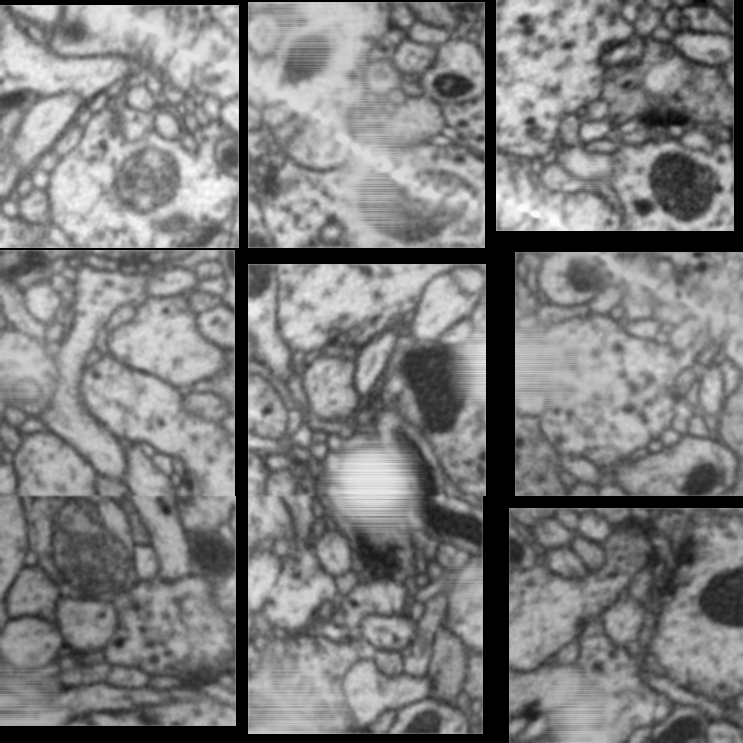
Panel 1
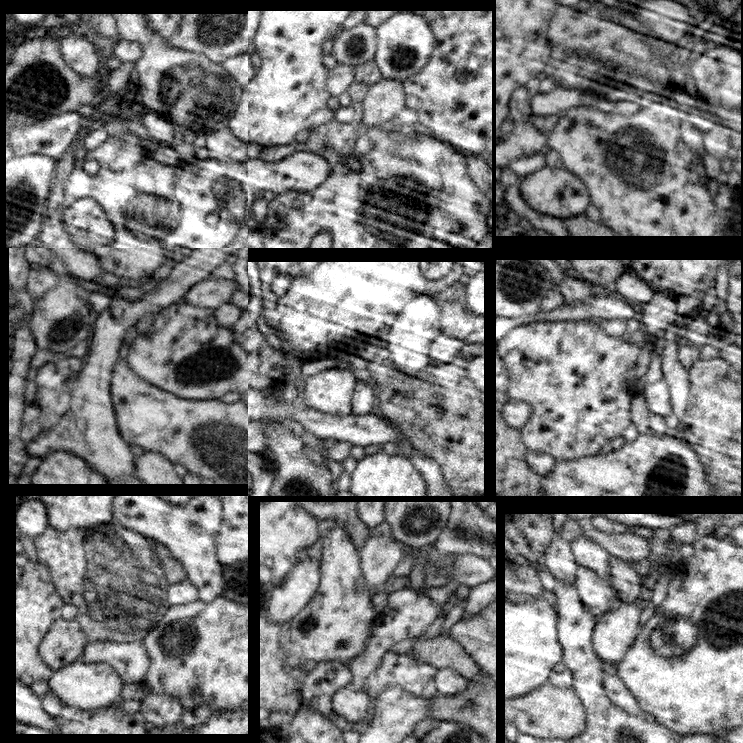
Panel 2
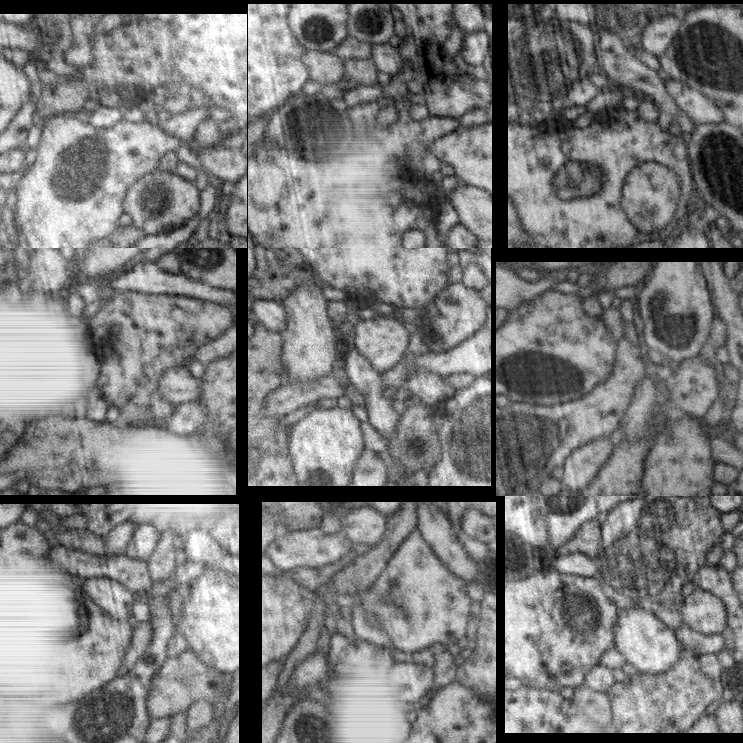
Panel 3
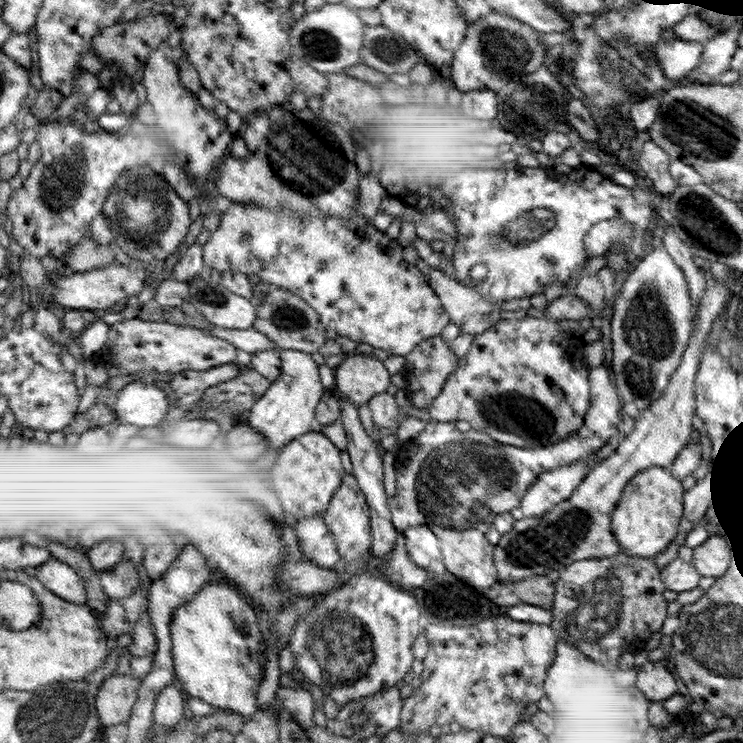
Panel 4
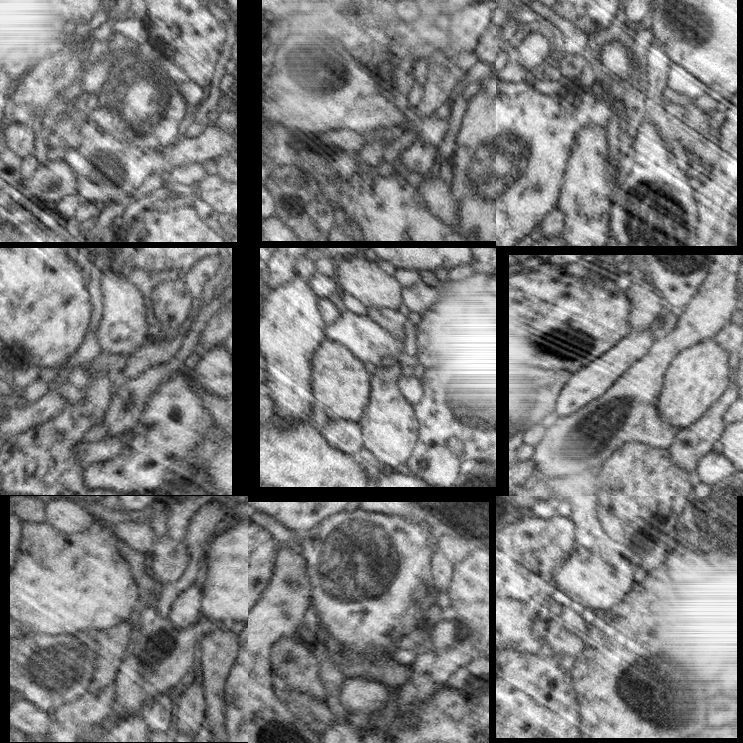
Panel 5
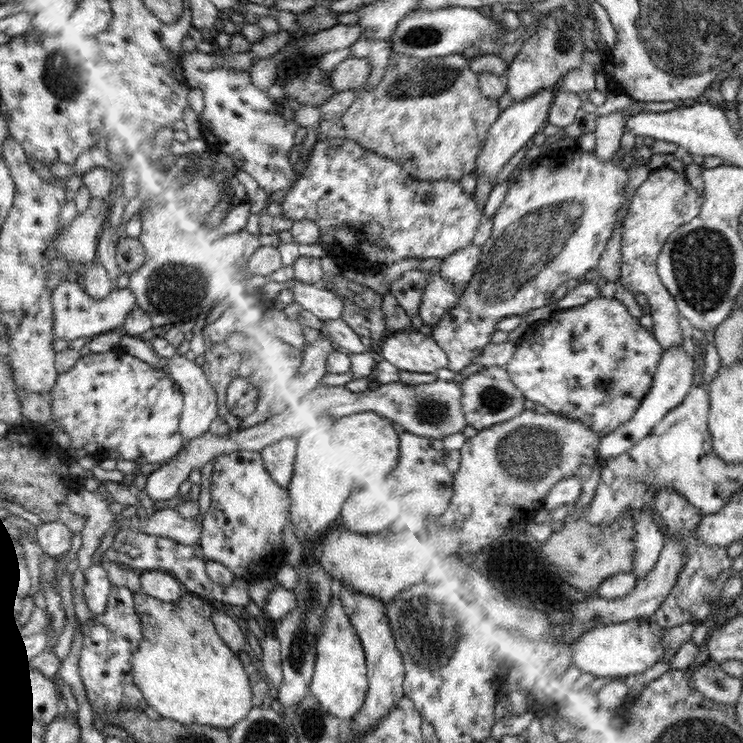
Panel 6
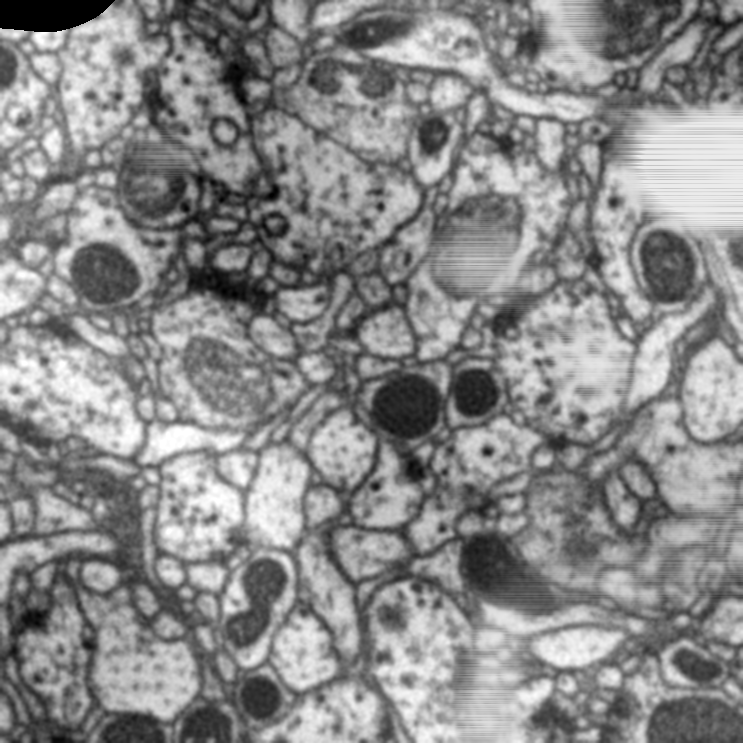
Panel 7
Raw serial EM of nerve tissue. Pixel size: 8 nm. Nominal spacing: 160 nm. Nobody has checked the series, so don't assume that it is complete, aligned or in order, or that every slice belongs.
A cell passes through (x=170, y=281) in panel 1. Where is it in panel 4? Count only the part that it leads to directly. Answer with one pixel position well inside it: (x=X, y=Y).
(x=464, y=306)

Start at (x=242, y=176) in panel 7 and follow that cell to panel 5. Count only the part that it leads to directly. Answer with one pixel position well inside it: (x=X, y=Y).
(x=177, y=24)

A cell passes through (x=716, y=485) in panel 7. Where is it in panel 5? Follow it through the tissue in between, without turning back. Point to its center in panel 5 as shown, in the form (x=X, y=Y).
(x=624, y=415)

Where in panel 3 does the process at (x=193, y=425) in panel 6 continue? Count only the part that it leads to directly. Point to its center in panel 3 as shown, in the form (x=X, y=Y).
(x=176, y=386)

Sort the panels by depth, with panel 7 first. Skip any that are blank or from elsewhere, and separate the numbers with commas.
7, 6, 5, 4, 3, 2, 1

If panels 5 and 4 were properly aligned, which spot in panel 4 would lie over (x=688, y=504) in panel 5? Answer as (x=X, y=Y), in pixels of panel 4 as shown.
(x=675, y=626)

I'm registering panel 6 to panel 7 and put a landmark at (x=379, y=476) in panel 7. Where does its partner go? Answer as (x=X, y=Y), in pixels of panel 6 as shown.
(x=405, y=468)

